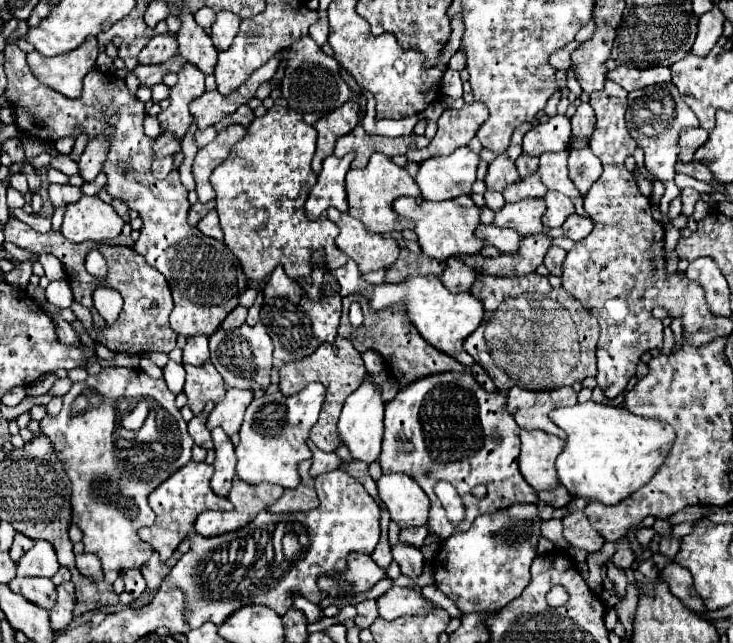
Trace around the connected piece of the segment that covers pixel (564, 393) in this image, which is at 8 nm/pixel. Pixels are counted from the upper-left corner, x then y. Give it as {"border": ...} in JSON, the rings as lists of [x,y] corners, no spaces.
{"border":[[[511,387],[507,391],[507,411],[515,417],[521,429],[541,429],[565,439],[565,431],[561,431],[551,419],[549,411],[563,405],[575,405],[577,393],[573,387],[559,387],[553,391],[527,391],[521,387]]]}

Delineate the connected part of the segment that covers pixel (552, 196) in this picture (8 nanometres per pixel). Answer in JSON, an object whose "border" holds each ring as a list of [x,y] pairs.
{"border":[[[547,191],[545,195],[545,203],[547,203],[547,211],[543,215],[543,225],[545,227],[561,227],[563,221],[575,213],[575,207],[573,203],[557,193],[557,191]]]}

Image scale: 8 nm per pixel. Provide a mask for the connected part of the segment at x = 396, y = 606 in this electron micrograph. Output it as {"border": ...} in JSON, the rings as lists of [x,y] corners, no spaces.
{"border":[[[393,585],[387,593],[383,593],[377,599],[379,617],[393,621],[401,615],[423,615],[427,611],[433,611],[437,605],[423,597],[421,591],[413,587],[397,587]]]}

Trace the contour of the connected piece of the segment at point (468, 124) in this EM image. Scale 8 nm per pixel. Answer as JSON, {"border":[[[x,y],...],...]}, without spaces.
{"border":[[[475,101],[475,103],[465,103],[463,109],[455,111],[455,109],[445,109],[439,117],[439,129],[435,133],[435,137],[431,139],[431,143],[425,147],[425,149],[419,149],[419,151],[409,151],[405,157],[409,161],[415,161],[415,163],[423,163],[431,157],[439,157],[439,155],[449,155],[453,153],[457,147],[461,145],[467,145],[479,125],[489,117],[489,111],[487,107],[481,103],[481,101]]]}

